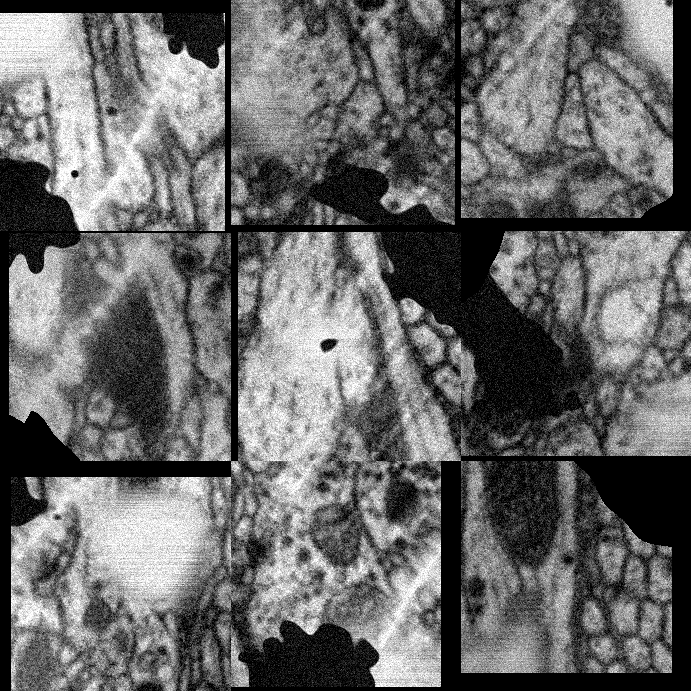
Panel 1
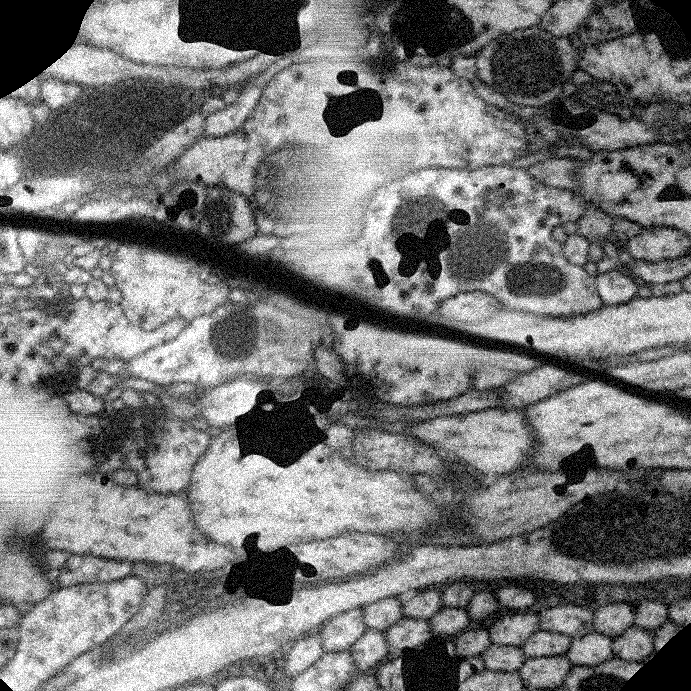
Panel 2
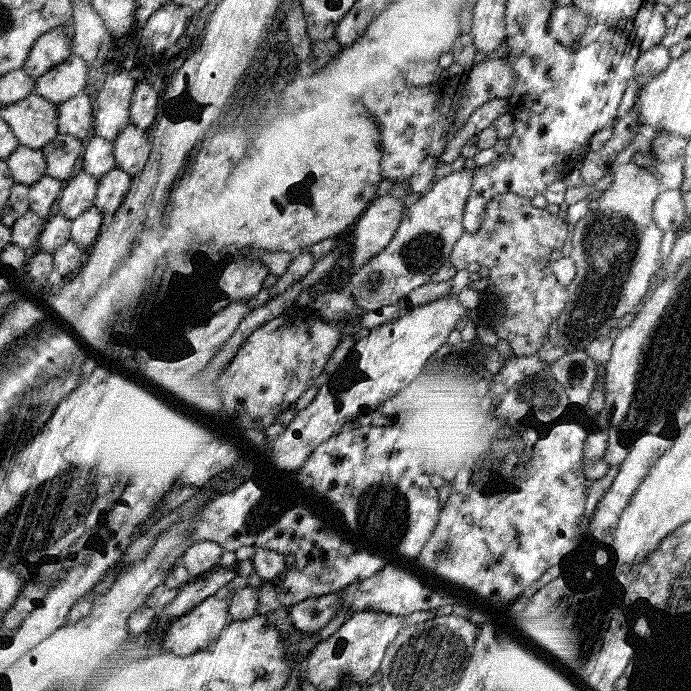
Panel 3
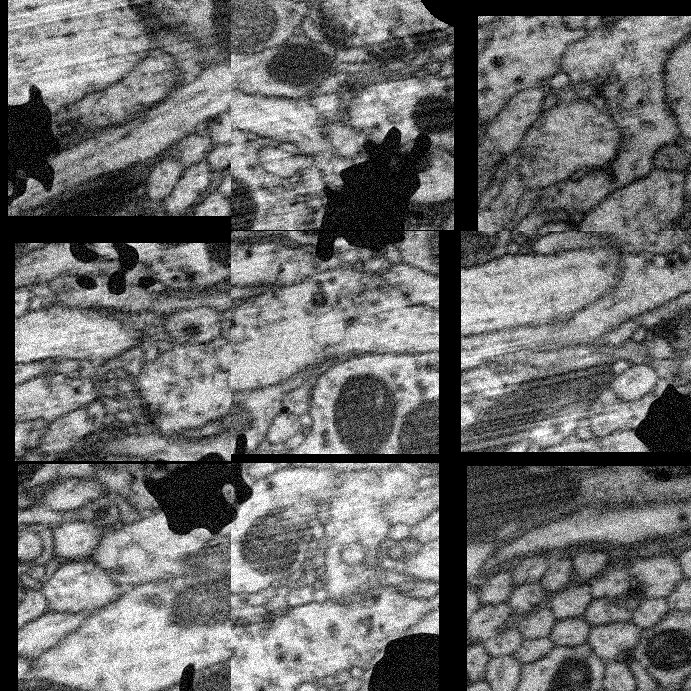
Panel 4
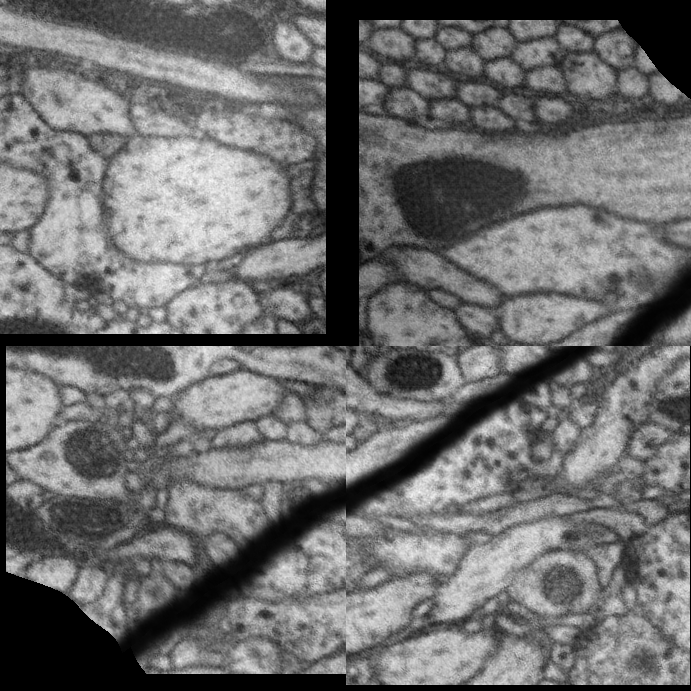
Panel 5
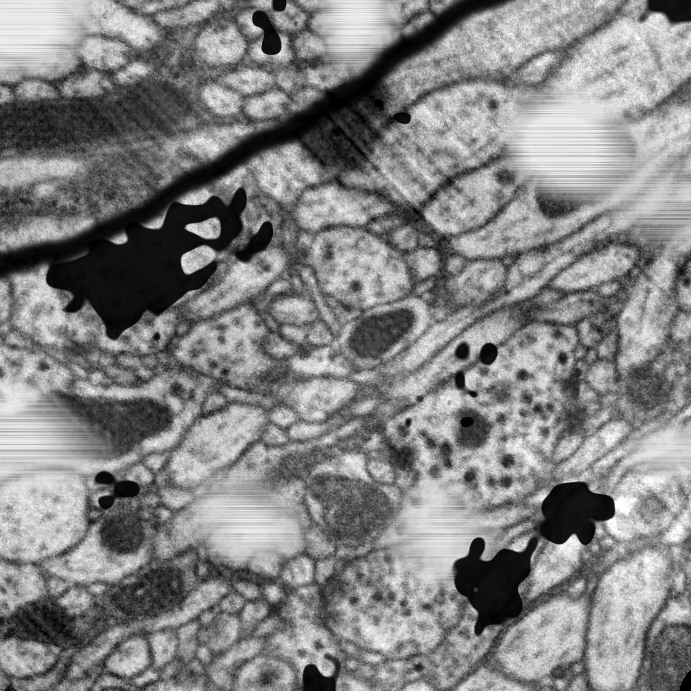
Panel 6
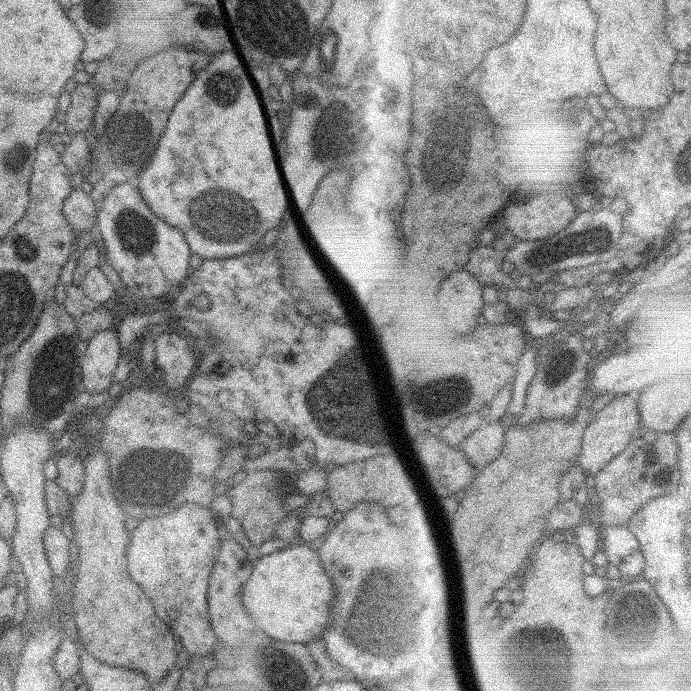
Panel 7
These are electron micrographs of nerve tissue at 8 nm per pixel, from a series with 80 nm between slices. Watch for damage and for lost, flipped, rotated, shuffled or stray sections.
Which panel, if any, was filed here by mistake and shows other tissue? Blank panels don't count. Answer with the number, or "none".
7

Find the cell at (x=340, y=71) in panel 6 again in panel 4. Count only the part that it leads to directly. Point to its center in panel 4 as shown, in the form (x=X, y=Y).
(x=483, y=624)

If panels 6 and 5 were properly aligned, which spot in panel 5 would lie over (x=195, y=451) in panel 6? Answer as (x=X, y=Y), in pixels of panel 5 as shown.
(x=185, y=405)

